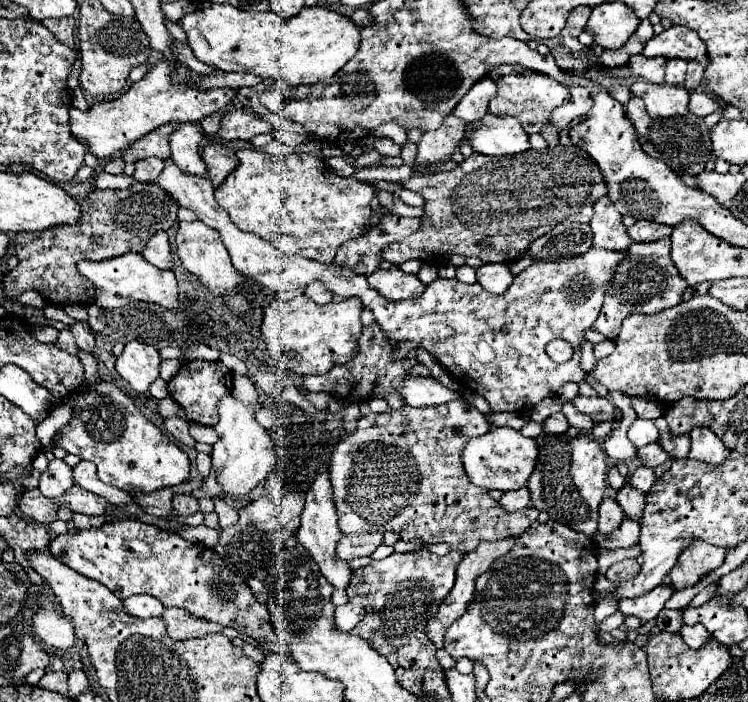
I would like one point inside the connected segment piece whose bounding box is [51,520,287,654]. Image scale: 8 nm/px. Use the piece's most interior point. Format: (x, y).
(130, 557)

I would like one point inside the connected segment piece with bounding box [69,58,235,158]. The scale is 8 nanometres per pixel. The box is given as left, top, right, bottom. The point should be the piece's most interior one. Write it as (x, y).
(109, 127)

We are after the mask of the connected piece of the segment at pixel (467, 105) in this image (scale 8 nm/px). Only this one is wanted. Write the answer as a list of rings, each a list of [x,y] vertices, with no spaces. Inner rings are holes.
[[[483,78],[477,84],[473,84],[473,88],[467,92],[467,96],[457,104],[453,114],[467,124],[475,122],[487,114],[489,102],[495,98],[495,94],[497,94],[495,82],[491,78]]]

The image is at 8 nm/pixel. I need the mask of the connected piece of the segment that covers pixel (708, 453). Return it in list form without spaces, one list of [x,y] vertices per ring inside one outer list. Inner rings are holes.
[[[699,426],[699,428],[693,428],[689,434],[691,434],[689,458],[701,460],[713,466],[719,466],[721,462],[725,462],[729,454],[727,446],[723,446],[723,440],[719,440],[711,428]]]

